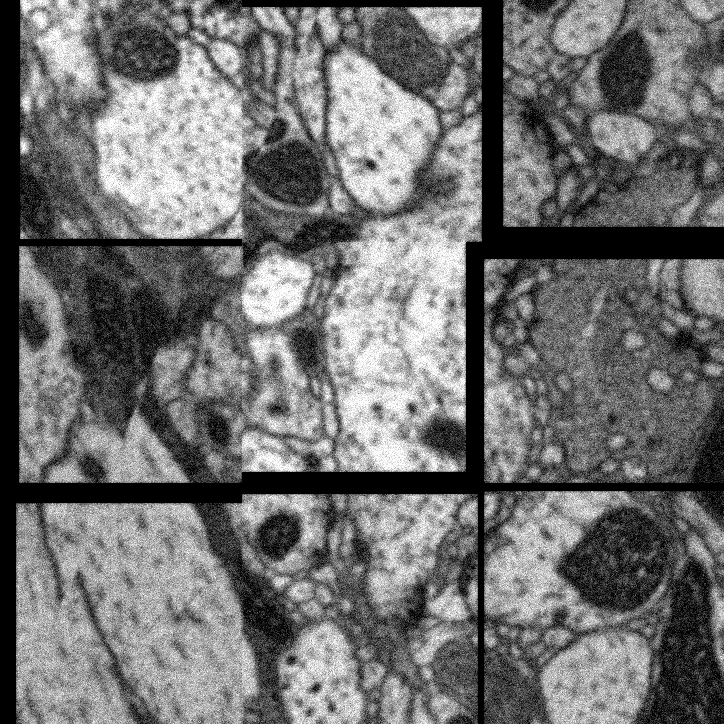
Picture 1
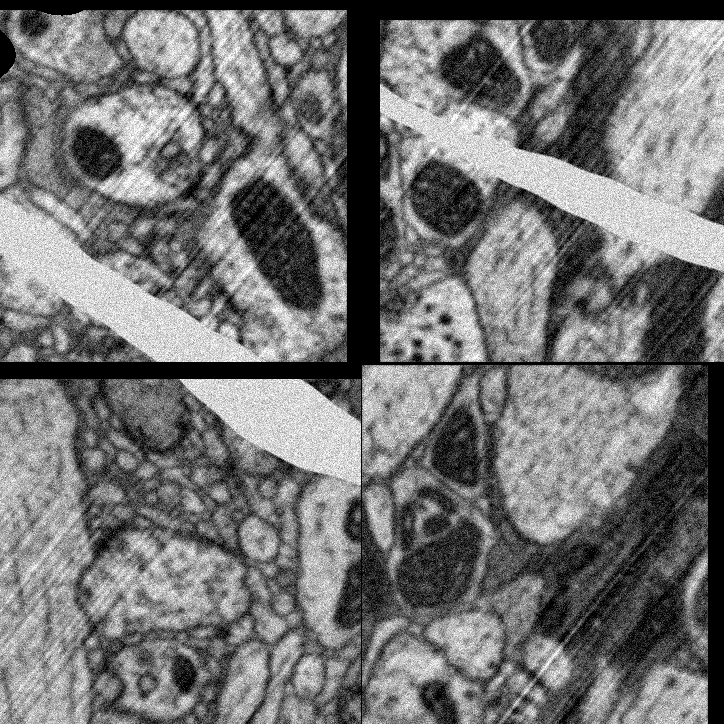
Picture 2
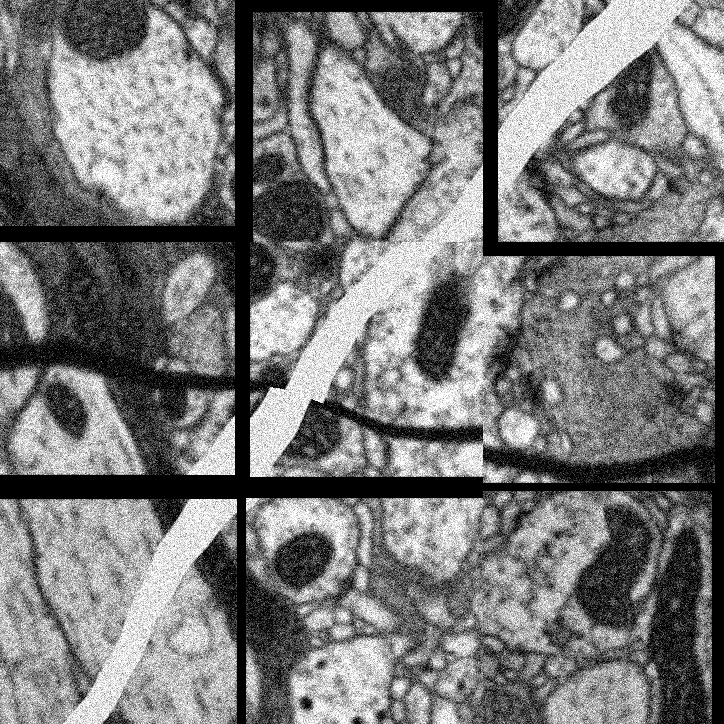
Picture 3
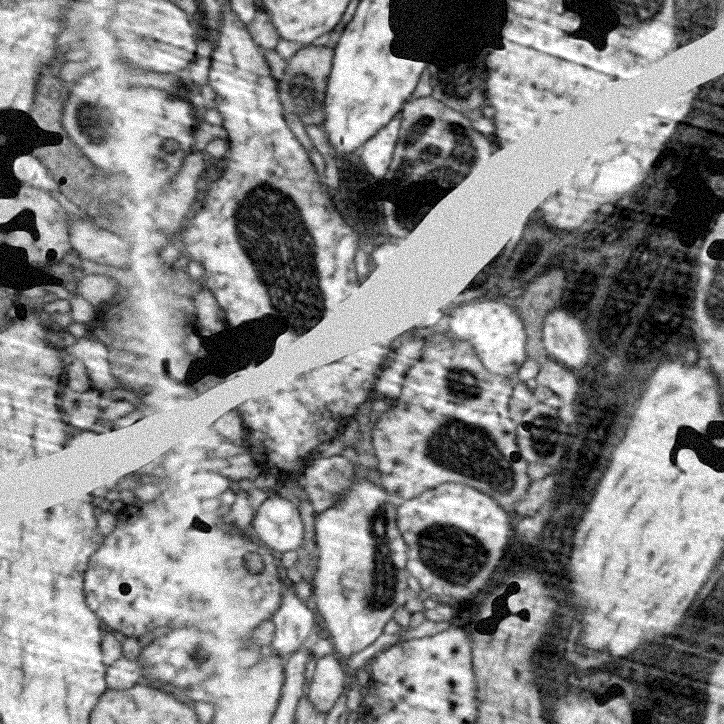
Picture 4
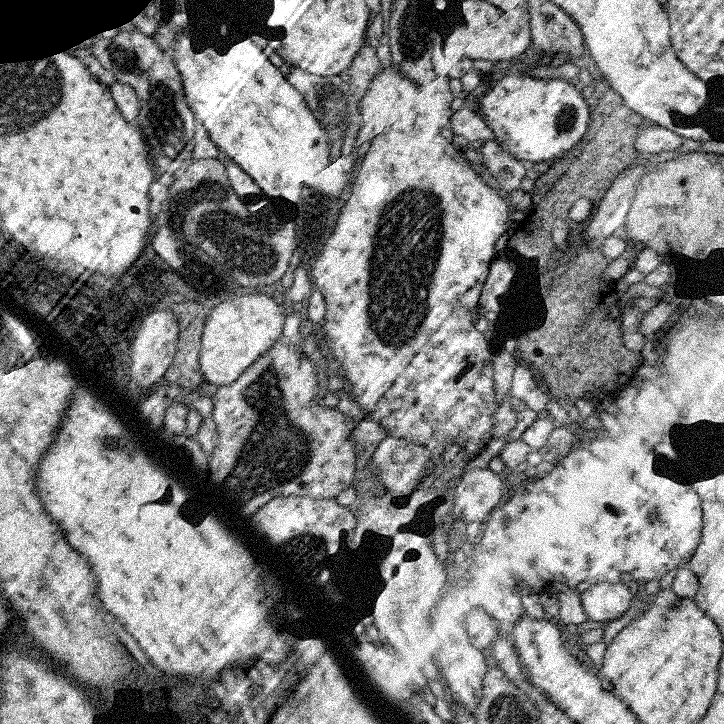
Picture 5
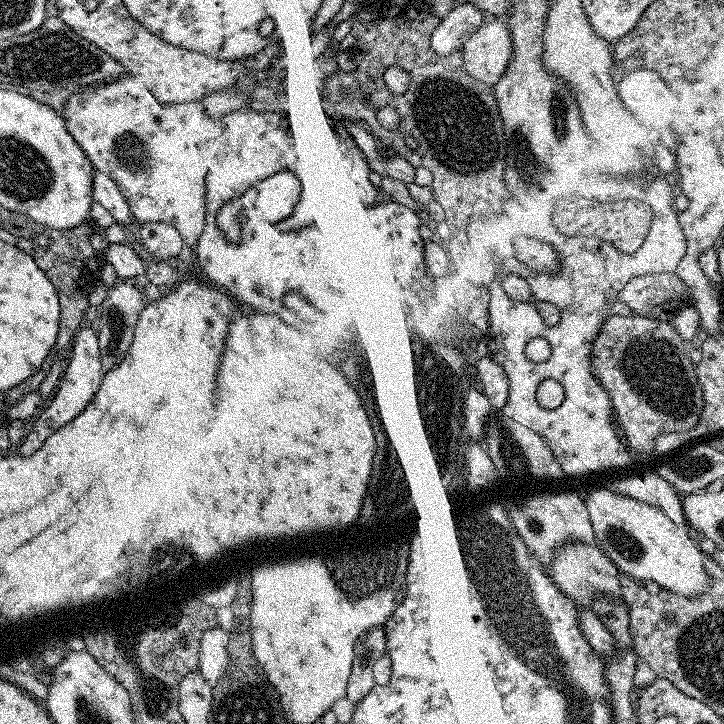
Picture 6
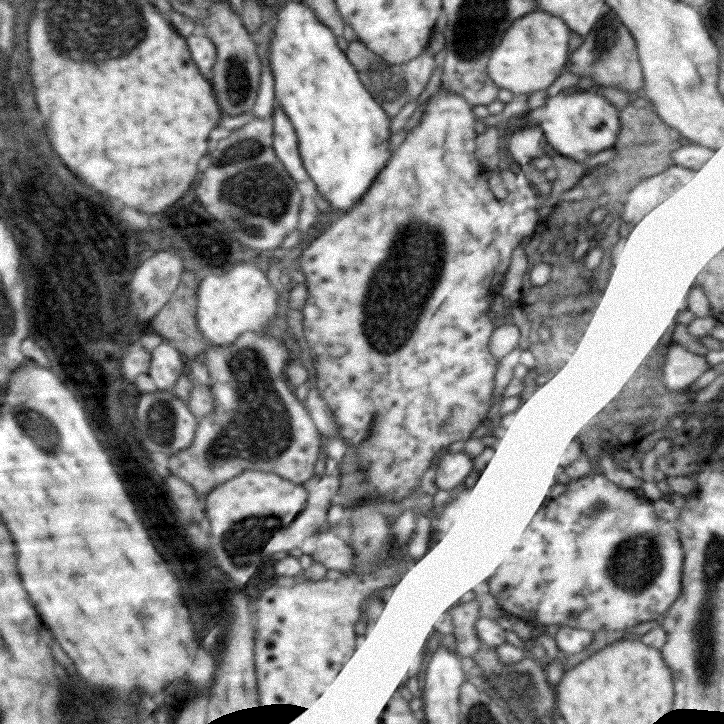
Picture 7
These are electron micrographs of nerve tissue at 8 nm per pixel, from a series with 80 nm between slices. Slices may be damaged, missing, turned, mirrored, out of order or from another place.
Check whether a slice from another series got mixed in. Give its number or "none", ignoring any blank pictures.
6

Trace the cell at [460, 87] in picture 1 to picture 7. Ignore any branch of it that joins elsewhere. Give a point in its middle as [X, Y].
[418, 72]

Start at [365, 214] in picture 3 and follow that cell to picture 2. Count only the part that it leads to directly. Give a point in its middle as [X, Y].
[409, 372]

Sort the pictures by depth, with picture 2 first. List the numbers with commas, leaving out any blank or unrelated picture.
2, 4, 5, 7, 3, 1

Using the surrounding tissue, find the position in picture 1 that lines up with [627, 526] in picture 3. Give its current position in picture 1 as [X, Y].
[636, 535]

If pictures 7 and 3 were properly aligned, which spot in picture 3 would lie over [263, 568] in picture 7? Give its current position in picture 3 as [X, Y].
[291, 621]

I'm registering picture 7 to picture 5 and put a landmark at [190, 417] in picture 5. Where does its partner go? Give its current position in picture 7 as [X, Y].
[179, 365]

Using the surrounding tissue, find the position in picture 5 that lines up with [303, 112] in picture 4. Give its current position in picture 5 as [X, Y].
[336, 139]

